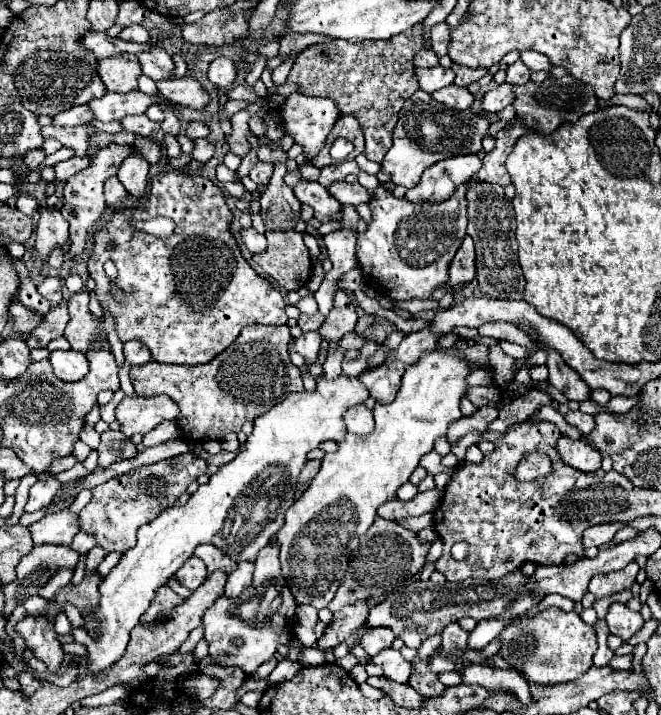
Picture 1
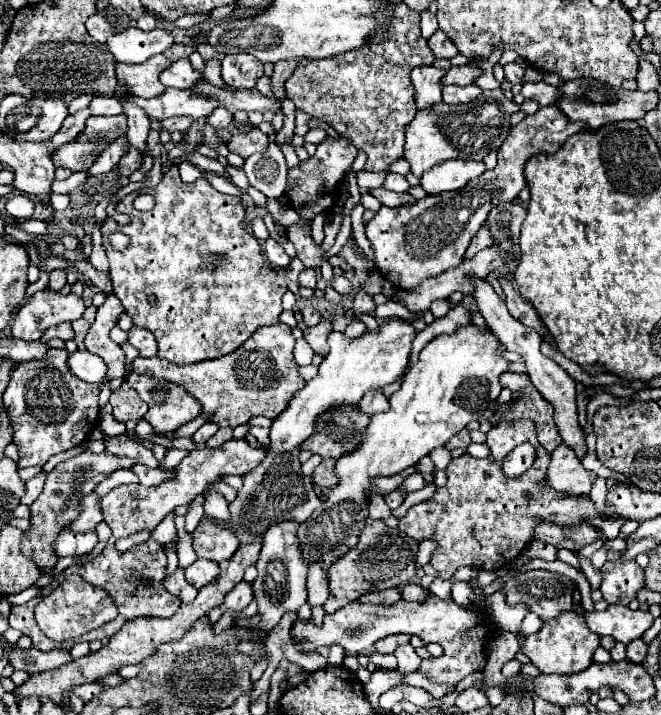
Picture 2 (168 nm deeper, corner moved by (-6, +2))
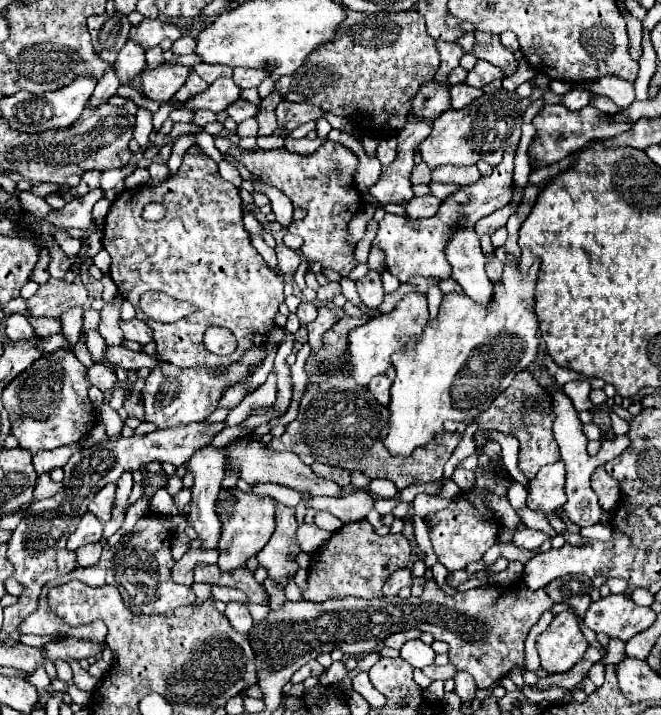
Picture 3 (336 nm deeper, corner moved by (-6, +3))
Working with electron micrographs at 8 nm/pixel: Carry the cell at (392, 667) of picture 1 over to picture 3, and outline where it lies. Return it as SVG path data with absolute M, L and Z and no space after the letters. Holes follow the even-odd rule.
M420 639L416 641L408 641L402 645L400 649L400 657L404 661L408 661L412 667L426 667L426 665L432 665L434 661L434 651L430 645L424 645Z

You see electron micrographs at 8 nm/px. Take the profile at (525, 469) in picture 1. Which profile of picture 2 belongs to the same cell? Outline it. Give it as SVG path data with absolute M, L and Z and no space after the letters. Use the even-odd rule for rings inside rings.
M523 443L516 446L508 454L508 458L504 460L504 474L508 478L516 478L518 474L522 474L526 468L530 468L534 464L535 453L535 448L530 443Z

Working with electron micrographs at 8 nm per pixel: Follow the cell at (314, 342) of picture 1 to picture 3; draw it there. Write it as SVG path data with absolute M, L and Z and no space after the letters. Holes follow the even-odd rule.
M320 307L318 309L318 317L306 325L308 329L308 345L312 347L312 353L316 353L322 347L322 335L336 323L334 311L330 307Z

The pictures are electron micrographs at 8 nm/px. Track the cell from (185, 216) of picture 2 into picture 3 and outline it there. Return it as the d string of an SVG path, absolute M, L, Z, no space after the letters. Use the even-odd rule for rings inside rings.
M192 145L186 151L186 157L174 177L170 177L158 187L142 185L136 189L126 189L118 199L114 199L106 215L102 245L112 257L110 275L118 287L118 293L126 301L130 301L134 309L140 309L138 301L150 289L164 291L166 295L178 301L188 301L196 307L196 311L192 311L188 317L170 325L152 321L144 313L140 315L140 319L146 321L154 331L156 355L160 355L164 361L176 367L196 367L196 365L216 367L216 365L228 365L232 361L238 361L242 353L254 345L254 335L266 333L268 329L274 327L274 317L278 315L278 307L284 303L284 293L282 293L284 279L280 279L280 275L266 265L262 255L250 243L248 231L242 225L242 213L244 213L244 201L240 197L240 189L224 181L218 173L216 161L204 155L198 145ZM154 201L166 207L166 215L160 221L146 221L142 217L142 209L144 205ZM214 325L226 327L234 333L234 337L238 339L238 347L234 353L222 357L210 353L204 347L204 333L208 327Z

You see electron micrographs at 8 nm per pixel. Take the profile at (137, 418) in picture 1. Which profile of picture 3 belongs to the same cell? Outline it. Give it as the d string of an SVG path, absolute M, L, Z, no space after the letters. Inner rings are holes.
M252 347L242 355L240 361L228 365L218 375L214 375L214 371L210 371L208 367L180 369L172 363L166 363L160 369L150 371L150 375L146 377L146 385L142 389L146 421L154 423L158 429L168 429L168 427L176 427L176 425L190 425L190 423L204 421L216 409L216 403L220 401L224 389L230 383L242 381L252 371L254 365L260 365L264 361L264 357L266 357L266 353L260 347Z

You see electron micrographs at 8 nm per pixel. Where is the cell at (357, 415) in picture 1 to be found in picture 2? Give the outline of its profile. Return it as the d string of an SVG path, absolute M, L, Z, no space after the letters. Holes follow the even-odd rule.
M370 390L368 394L364 394L364 398L360 400L360 410L368 412L368 414L386 412L388 410L388 398L386 398L384 390Z

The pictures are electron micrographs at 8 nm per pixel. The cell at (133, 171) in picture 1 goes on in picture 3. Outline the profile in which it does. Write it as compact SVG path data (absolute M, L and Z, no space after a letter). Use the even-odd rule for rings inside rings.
M128 41L122 47L122 51L118 53L118 59L114 63L114 69L116 69L116 75L120 79L120 85L124 85L124 87L132 87L132 79L140 73L142 65L146 65L144 53L140 53L138 47L140 45L136 45L134 41Z

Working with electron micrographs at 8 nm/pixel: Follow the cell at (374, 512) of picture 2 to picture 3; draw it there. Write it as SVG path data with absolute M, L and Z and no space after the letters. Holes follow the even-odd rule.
M356 489L344 497L312 497L308 507L314 507L316 511L328 511L342 523L352 523L364 519L374 509L374 503L376 499L370 491Z

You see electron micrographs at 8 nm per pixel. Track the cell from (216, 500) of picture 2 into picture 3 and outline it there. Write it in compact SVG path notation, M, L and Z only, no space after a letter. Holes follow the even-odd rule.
M204 447L200 451L196 451L186 463L184 467L188 471L192 471L194 475L194 485L192 485L192 501L190 501L190 515L188 515L188 523L196 529L198 539L202 541L200 549L216 549L220 535L222 535L222 521L216 513L216 501L218 501L218 493L220 493L220 483L226 475L226 457L222 449L214 449L214 447Z

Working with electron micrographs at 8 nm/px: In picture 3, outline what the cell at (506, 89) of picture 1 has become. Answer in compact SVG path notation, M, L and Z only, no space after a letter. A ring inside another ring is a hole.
M574 89L574 91L568 91L566 95L562 95L562 103L568 107L568 109L582 109L582 107L586 107L588 103L590 103L590 93L588 91L578 91L578 89Z

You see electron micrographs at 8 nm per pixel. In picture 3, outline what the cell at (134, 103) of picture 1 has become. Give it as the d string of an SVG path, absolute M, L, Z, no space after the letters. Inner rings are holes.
M216 79L204 93L198 93L192 99L188 99L184 103L174 103L174 105L178 109L186 109L186 111L206 109L212 113L220 113L230 103L234 103L238 97L240 97L240 87L232 79Z

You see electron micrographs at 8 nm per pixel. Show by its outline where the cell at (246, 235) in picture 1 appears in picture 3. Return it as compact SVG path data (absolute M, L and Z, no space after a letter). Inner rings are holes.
M276 245L276 257L278 257L278 267L284 275L292 275L298 269L300 261L302 261L300 255L296 255L286 245Z

